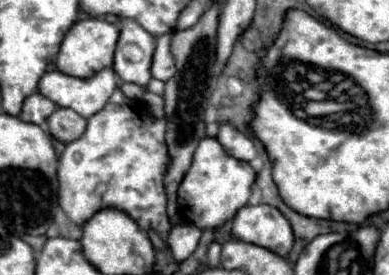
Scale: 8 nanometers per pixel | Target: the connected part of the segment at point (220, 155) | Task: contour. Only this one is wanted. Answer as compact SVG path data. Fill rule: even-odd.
M203 137L193 155L193 163L185 173L177 191L181 217L197 225L199 229L221 227L225 221L233 219L233 215L241 207L247 205L255 177L257 175L249 163L227 155L223 145L215 137Z

